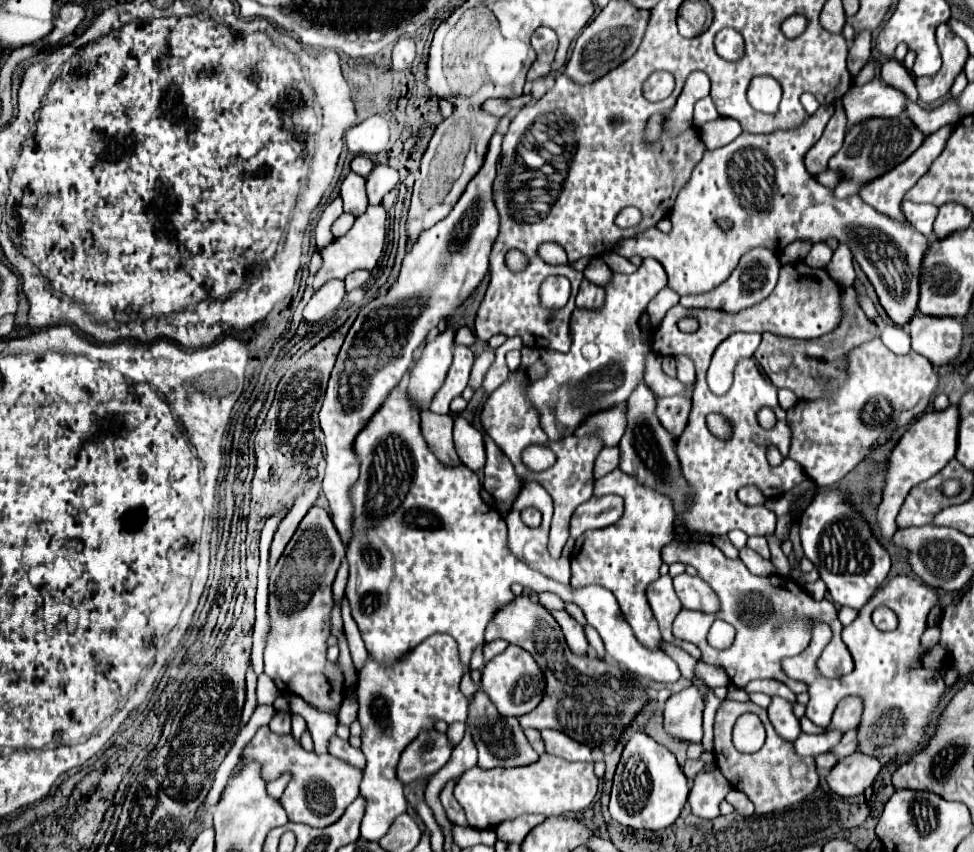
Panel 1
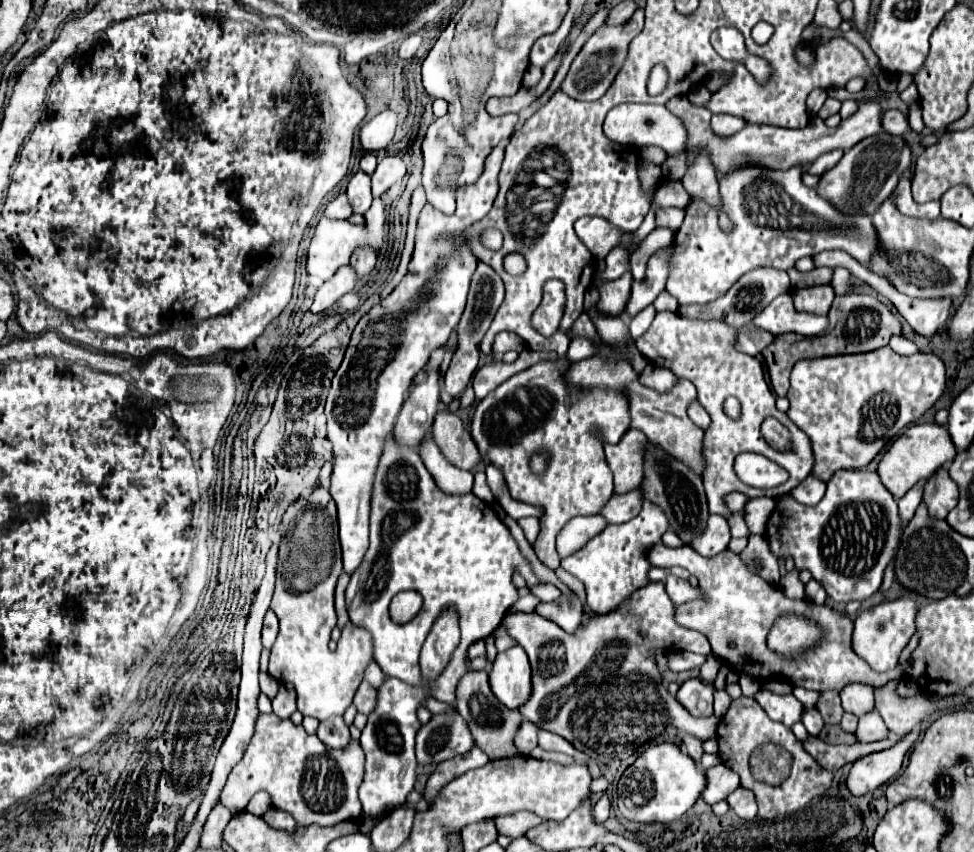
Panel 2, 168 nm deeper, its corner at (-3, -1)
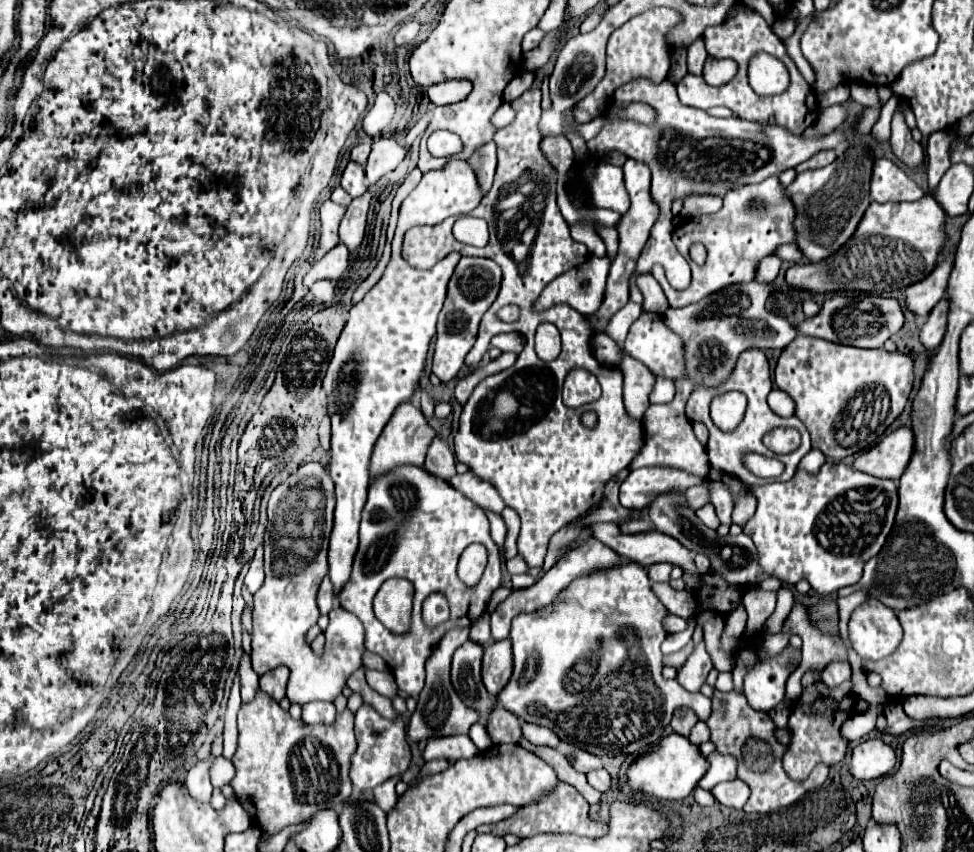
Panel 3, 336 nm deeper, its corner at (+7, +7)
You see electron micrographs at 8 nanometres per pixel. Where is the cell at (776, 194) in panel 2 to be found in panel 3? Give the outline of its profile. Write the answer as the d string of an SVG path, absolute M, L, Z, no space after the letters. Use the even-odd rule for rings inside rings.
M771 176L759 184L747 184L737 186L729 190L723 196L723 208L715 214L703 214L693 218L683 218L675 230L673 230L673 242L681 256L689 262L693 278L689 288L675 290L667 278L661 266L653 268L655 280L661 284L669 306L681 308L687 304L695 304L697 300L705 298L711 292L717 292L733 282L749 282L755 278L757 264L765 258L775 254L775 250L783 244L795 242L795 230L793 230L793 216L795 216L795 204L787 196L785 188L781 186L777 176ZM691 244L703 244L707 248L707 262L703 266L695 264L689 256Z

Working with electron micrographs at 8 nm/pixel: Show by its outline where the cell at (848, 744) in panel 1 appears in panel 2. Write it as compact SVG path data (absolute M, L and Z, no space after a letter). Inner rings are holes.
M871 710L871 714L863 714L863 718L859 718L859 726L857 726L859 742L875 742L887 736L889 736L889 728L885 726L877 710Z

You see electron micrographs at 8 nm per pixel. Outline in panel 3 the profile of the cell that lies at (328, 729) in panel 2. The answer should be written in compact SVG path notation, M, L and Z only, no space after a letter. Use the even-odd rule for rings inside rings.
M309 702L303 706L303 722L305 724L333 724L335 722L335 706L333 702Z

